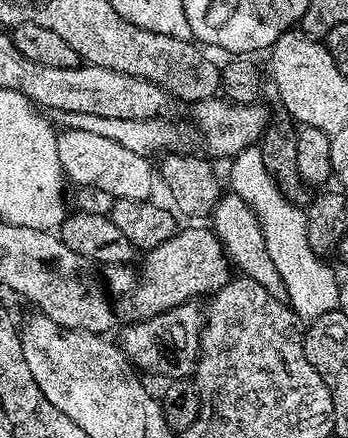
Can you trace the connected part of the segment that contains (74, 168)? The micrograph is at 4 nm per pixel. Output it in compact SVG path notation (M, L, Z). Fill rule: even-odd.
M64 129L57 138L59 162L64 179L81 188L98 188L106 192L109 198L119 200L148 200L154 194L155 168L144 156L135 154L135 150L127 150L127 146L119 146L111 138L103 138L103 134L91 134L91 130Z

